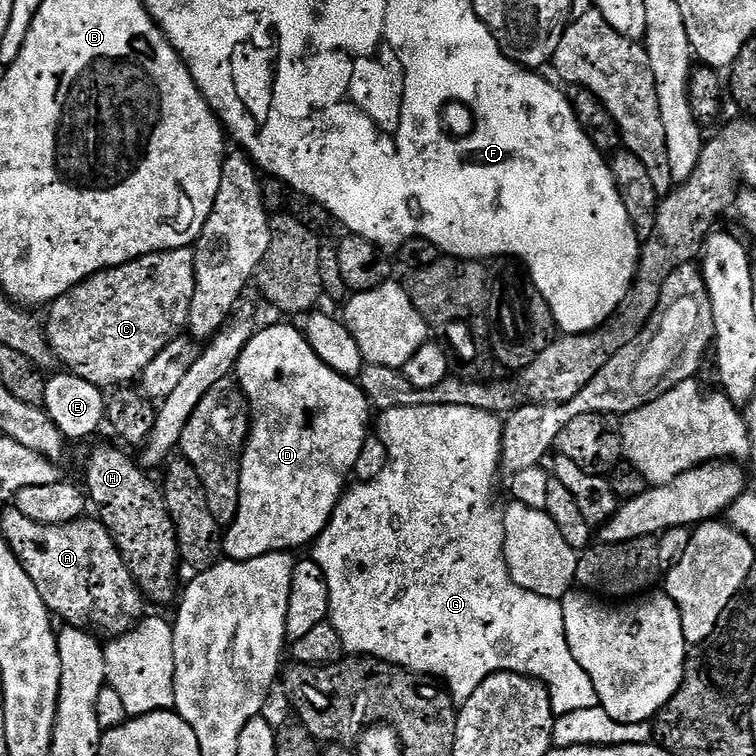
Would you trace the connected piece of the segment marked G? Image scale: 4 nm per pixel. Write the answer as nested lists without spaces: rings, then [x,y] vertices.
[[[402,406],[386,408],[379,413],[380,432],[378,438],[388,451],[388,464],[378,474],[376,480],[357,483],[357,488],[349,487],[340,497],[330,522],[324,533],[314,541],[310,552],[311,559],[322,570],[328,587],[328,620],[338,630],[345,649],[349,653],[370,656],[384,660],[388,664],[397,664],[409,672],[418,672],[446,685],[453,701],[463,702],[478,690],[478,686],[487,676],[496,672],[516,672],[520,676],[531,676],[540,681],[552,696],[552,710],[556,717],[552,725],[552,742],[557,748],[578,748],[581,746],[611,746],[613,744],[647,744],[653,739],[654,728],[651,723],[623,724],[604,713],[599,705],[600,699],[594,690],[594,682],[574,662],[570,646],[566,642],[566,622],[562,614],[560,601],[542,598],[530,590],[522,590],[510,578],[504,561],[504,526],[501,513],[492,505],[492,487],[500,472],[500,439],[504,433],[499,415],[483,412],[470,406]]]

